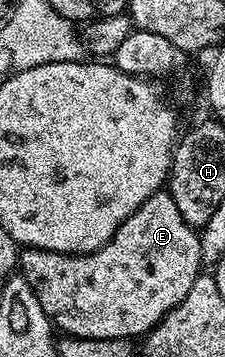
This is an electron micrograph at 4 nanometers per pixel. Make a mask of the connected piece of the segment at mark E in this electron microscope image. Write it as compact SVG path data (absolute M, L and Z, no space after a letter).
M168 190L156 191L131 217L119 225L109 243L104 243L89 255L64 255L44 251L38 247L25 247L19 255L19 274L29 283L43 305L43 313L51 316L66 336L74 339L127 339L144 337L160 323L162 317L175 309L191 293L198 275L202 274L200 234L179 213Z

